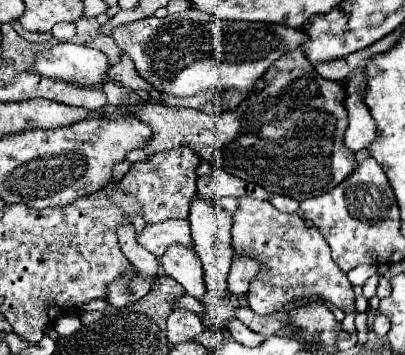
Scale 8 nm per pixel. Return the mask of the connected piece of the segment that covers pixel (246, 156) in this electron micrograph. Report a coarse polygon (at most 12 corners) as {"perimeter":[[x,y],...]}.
{"perimeter":[[300,48],[232,112],[140,106],[144,150],[300,202],[356,166],[342,86]]}

